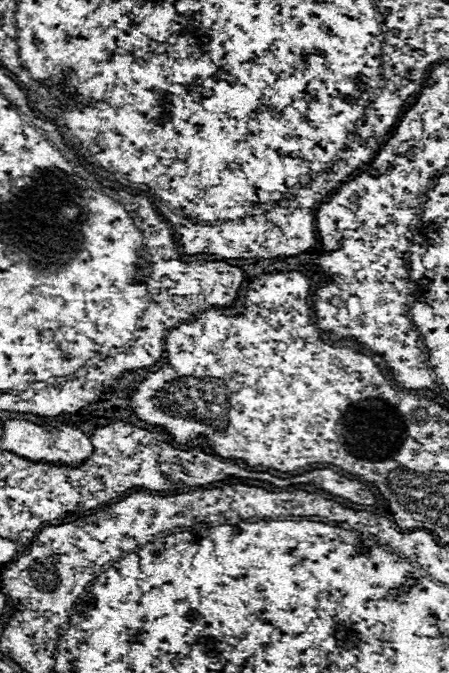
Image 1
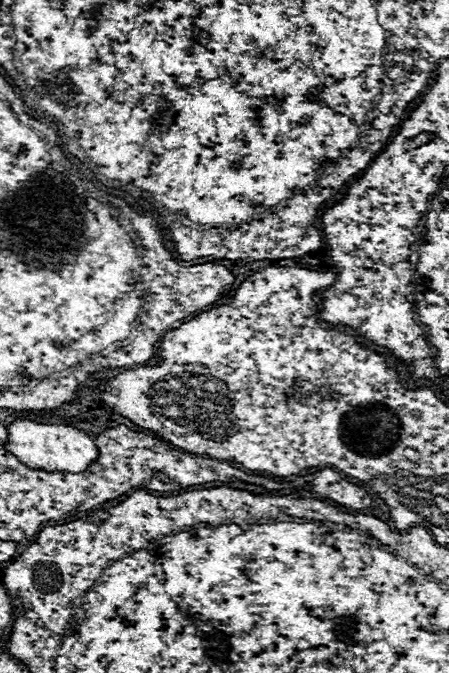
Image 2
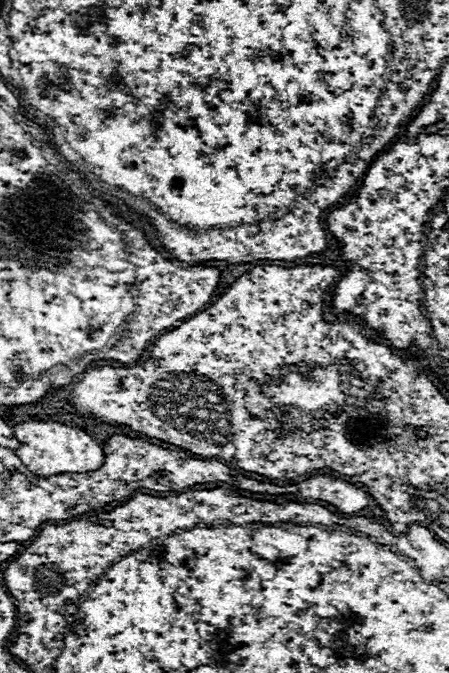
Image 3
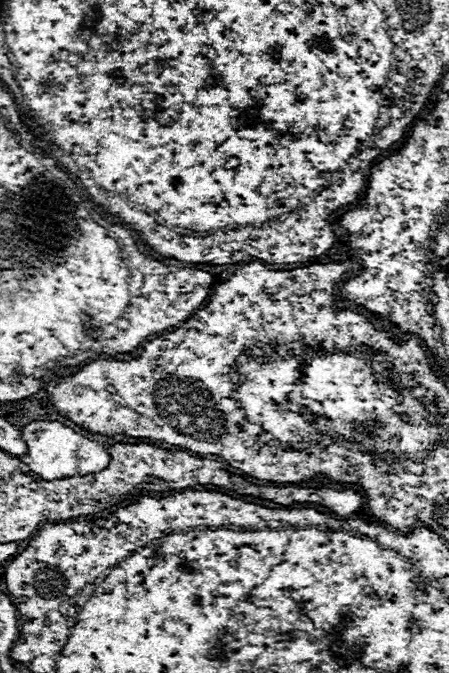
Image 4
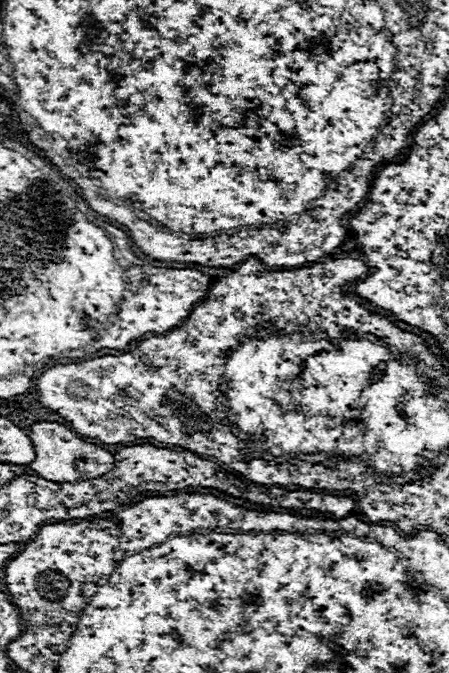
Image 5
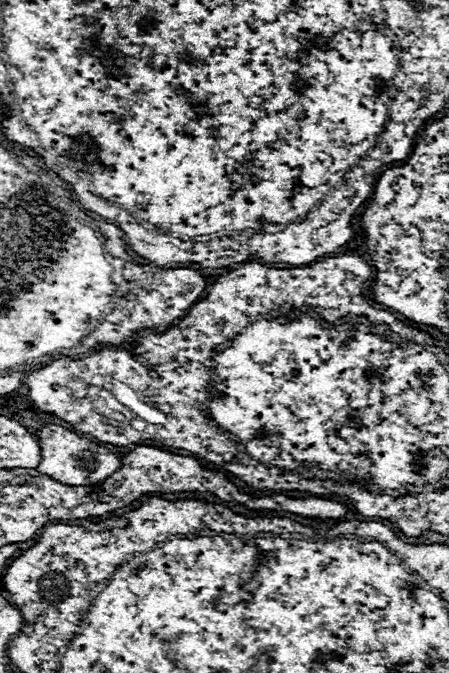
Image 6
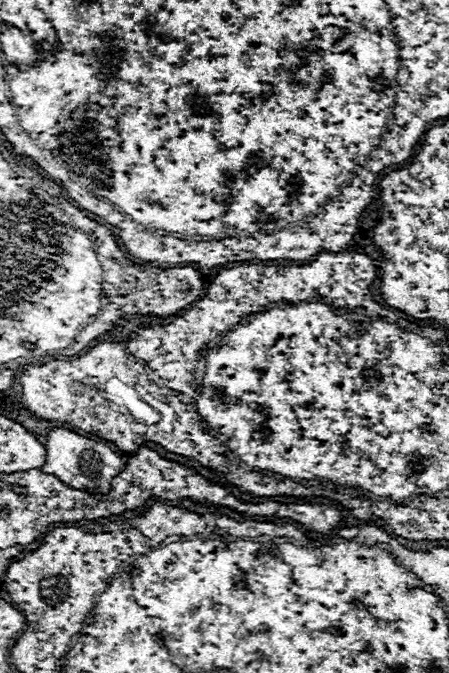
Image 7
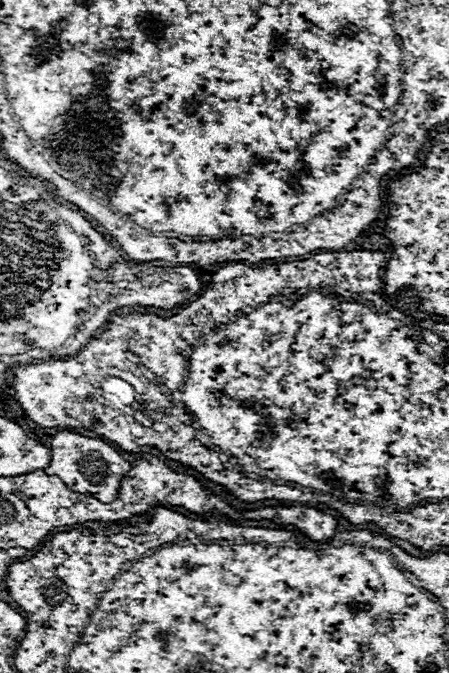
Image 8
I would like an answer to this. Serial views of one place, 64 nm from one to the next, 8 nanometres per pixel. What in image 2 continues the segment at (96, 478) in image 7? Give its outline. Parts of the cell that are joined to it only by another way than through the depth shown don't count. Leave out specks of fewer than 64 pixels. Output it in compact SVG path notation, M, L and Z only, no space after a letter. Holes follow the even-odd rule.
M16 420L8 426L10 444L6 446L22 464L32 470L46 472L84 472L92 462L98 460L98 448L94 440L78 428L62 424L38 424L32 420Z

